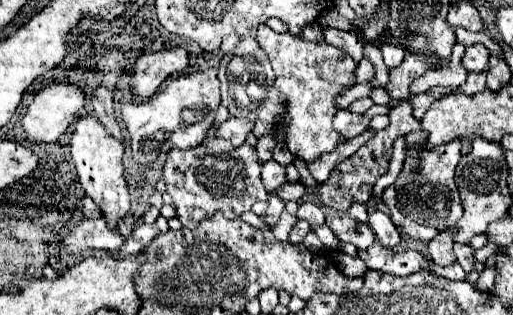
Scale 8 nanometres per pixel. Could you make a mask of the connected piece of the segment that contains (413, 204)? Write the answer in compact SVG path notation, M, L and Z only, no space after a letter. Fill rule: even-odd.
M423 141L417 147L411 147L403 169L393 185L383 191L383 201L391 209L391 219L403 229L405 235L419 241L431 241L443 229L453 229L459 217L463 215L463 201L455 183L455 167L461 159L461 141L443 143L439 147L429 147Z

